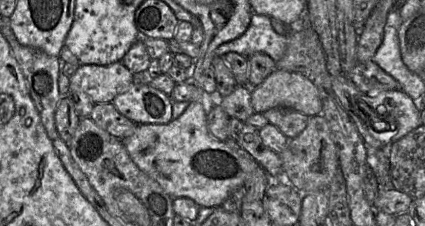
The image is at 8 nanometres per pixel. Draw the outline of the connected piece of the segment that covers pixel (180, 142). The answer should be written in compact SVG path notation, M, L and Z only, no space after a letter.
M208 100L193 101L180 117L168 124L137 125L134 133L123 139L123 143L136 165L173 199L185 197L193 200L200 207L219 207L234 190L244 187L247 177L258 163L243 148L231 149L225 142L211 136L207 115Z

